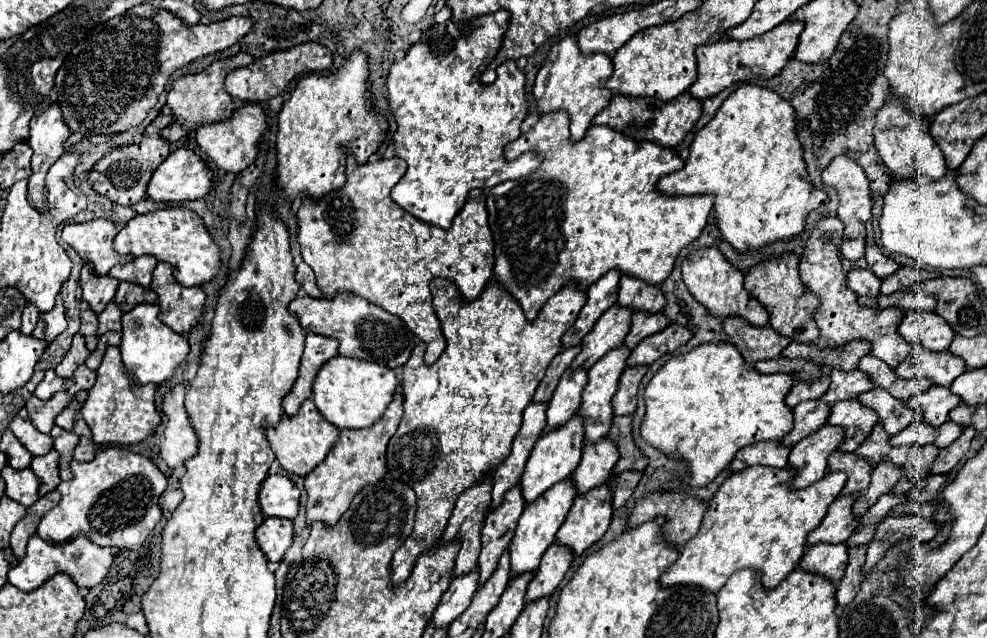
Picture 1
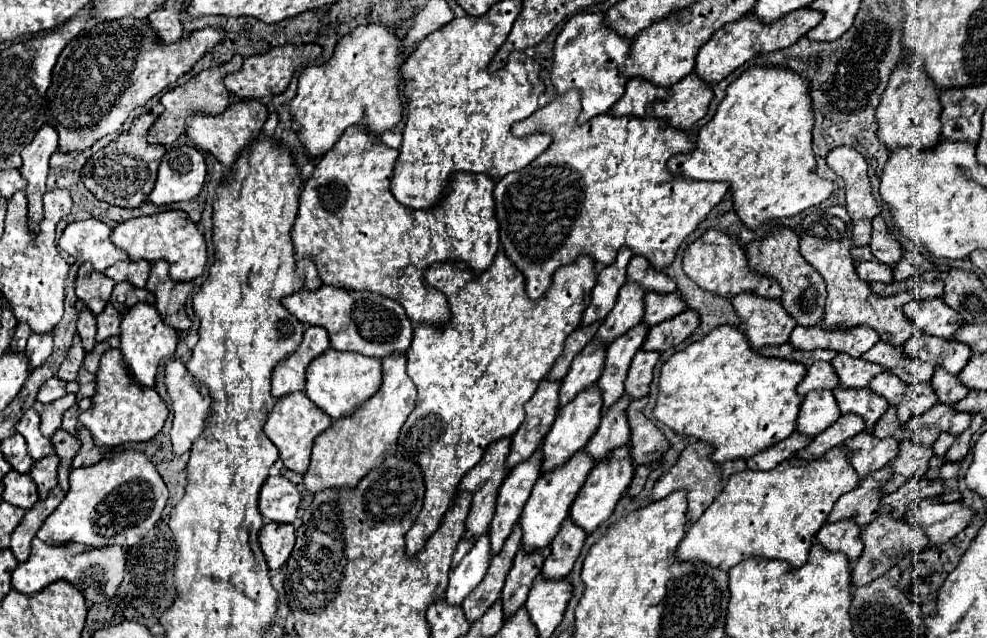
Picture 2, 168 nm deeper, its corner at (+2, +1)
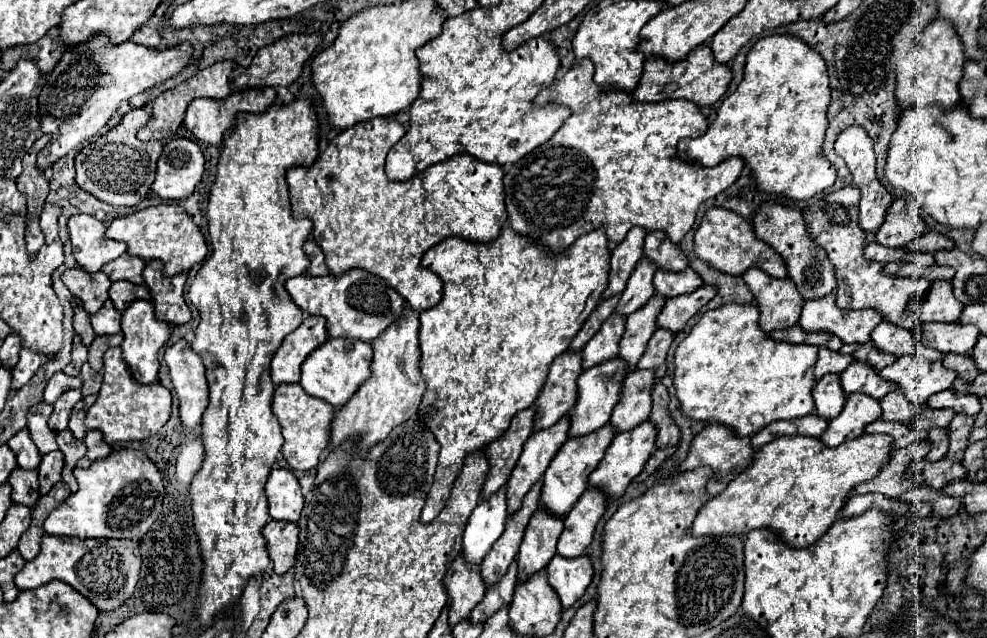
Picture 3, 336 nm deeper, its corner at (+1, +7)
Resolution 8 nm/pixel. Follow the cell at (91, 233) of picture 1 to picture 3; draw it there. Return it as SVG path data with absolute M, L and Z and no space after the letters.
M74 215L68 221L72 255L78 265L90 273L100 271L106 263L126 253L126 243L108 239L106 225L92 215Z

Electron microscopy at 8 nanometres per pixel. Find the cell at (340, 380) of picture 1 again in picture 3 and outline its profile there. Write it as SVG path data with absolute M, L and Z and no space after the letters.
M328 339L322 347L314 349L302 363L300 385L308 395L324 399L326 403L340 409L358 391L358 387L370 377L370 365L372 365L370 343L362 343L354 339Z

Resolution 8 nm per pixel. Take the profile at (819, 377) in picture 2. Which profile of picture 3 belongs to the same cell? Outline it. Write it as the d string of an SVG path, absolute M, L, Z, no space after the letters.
M820 347L818 349L818 361L814 365L814 377L818 381L828 373L842 373L850 363L852 363L850 355L840 355L840 353L834 353L826 347Z

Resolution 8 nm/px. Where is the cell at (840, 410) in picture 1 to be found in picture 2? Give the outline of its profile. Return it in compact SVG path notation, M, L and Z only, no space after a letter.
M835 387L833 389L835 393L835 399L837 399L837 405L841 409L841 413L857 413L865 419L865 427L867 431L873 429L875 421L887 411L889 403L873 393L871 389L841 389L841 387Z

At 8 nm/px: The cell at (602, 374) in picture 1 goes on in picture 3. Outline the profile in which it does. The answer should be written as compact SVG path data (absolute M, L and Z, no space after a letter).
M654 295L644 307L634 311L626 317L626 331L620 339L620 359L626 359L628 373L636 369L638 359L642 357L648 339L656 331L656 317L660 313L660 307L666 303L666 299Z

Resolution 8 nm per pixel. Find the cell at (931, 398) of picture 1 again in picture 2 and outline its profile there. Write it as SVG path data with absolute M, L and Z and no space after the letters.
M935 369L931 385L937 391L939 403L947 403L947 405L955 405L969 393L969 389L961 385L959 377L953 373L945 373L945 369Z

